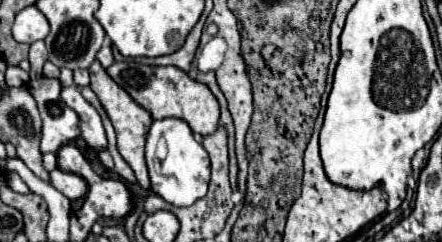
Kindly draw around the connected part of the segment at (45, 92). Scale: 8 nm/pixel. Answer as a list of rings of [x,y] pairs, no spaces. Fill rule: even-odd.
[[[43,76],[39,80],[31,80],[27,90],[33,94],[43,118],[41,152],[57,152],[63,144],[81,134],[79,116],[63,102],[59,80]]]

